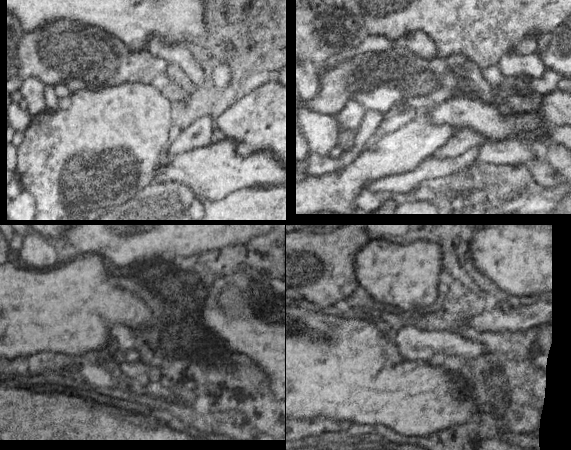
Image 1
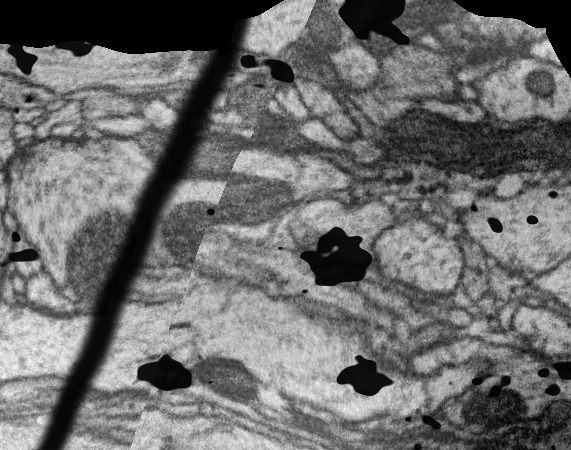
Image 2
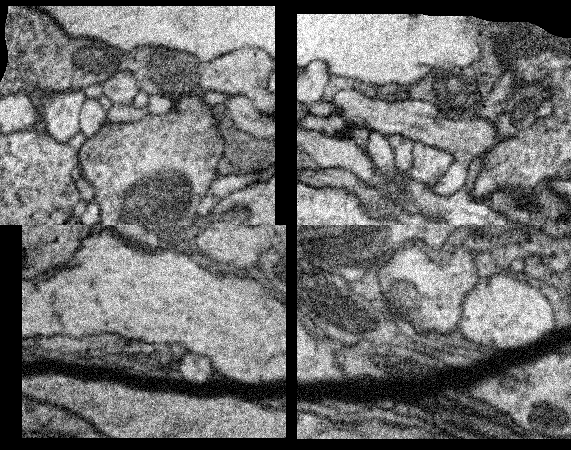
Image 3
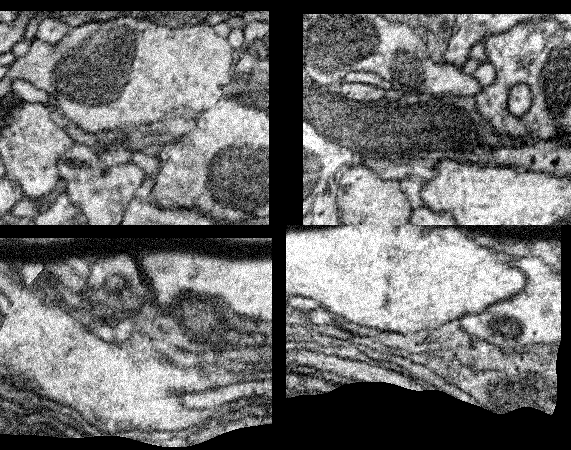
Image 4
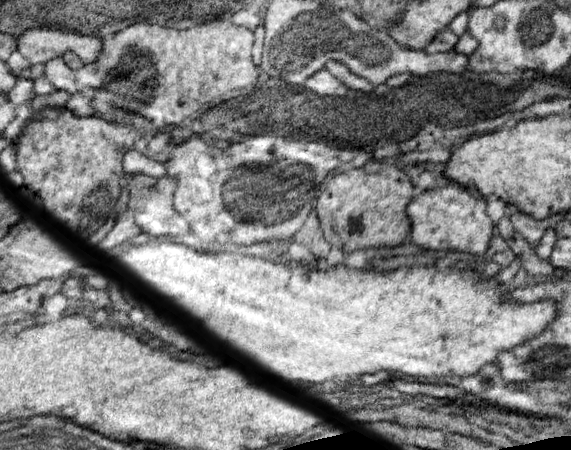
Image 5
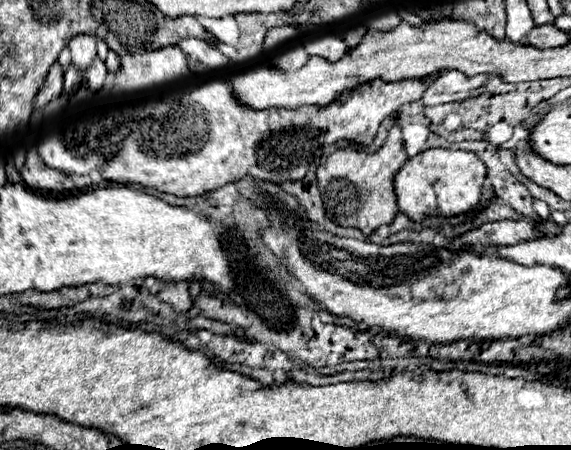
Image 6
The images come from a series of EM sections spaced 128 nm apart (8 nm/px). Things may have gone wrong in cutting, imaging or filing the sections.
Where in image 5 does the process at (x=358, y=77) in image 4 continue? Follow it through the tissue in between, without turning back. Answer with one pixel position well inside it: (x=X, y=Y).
(x=354, y=83)

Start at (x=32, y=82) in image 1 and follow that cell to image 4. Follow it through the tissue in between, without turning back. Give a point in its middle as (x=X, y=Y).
(x=106, y=74)

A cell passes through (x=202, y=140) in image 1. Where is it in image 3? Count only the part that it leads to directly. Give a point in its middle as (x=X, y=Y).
(x=223, y=186)

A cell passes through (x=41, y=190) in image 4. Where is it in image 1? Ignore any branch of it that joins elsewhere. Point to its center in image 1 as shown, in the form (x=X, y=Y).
(x=80, y=162)

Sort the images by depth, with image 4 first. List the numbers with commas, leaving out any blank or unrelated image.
4, 5, 2, 3, 6, 1

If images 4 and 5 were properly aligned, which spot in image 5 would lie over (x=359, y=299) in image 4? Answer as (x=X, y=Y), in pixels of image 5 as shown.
(x=406, y=356)

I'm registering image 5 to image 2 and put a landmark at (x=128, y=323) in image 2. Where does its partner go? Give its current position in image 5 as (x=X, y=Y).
(x=189, y=288)

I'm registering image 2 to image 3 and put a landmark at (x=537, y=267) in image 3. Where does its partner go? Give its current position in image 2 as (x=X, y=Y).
(x=455, y=213)

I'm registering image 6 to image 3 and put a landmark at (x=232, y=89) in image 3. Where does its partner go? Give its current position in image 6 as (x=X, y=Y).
(x=184, y=38)

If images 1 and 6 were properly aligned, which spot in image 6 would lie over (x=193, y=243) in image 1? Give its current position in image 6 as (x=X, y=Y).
(x=232, y=170)

